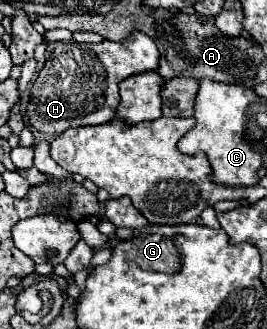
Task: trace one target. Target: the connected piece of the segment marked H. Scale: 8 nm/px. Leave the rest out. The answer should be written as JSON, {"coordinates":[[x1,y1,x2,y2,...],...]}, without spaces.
{"coordinates":[[132,32,122,42,60,42,54,48,46,66,40,70,36,82,32,84,26,116,36,130,46,134,60,134,76,126,94,126,110,122,114,116,108,116,108,110,116,110,120,102,118,82,132,74,158,70,158,66,160,52,152,38,144,36,142,32]]}

